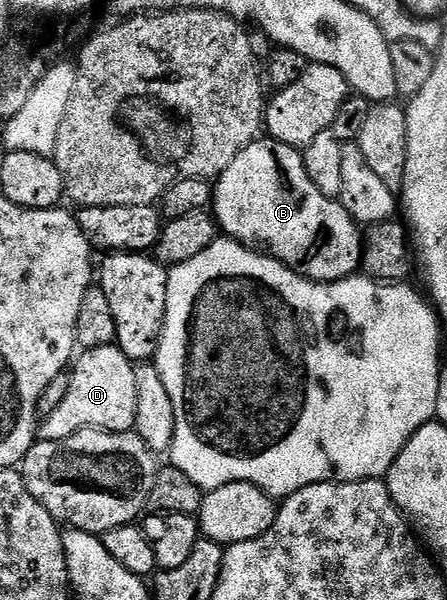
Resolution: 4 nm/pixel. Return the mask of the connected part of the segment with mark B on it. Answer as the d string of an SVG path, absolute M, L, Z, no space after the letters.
M257 138L251 144L245 146L238 154L238 158L234 158L234 162L230 162L230 166L226 166L226 170L220 173L214 184L214 215L219 231L225 237L238 240L241 244L253 249L263 250L274 260L280 260L283 264L287 264L289 268L294 269L298 275L306 277L308 280L319 280L327 282L330 280L344 280L347 276L353 275L361 267L360 254L362 251L362 232L355 220L346 209L340 205L339 199L322 194L322 190L318 190L318 186L314 186L314 182L310 182L310 174L306 174L306 166L304 165L304 157L299 151L290 146L286 146L282 142L271 138Z

